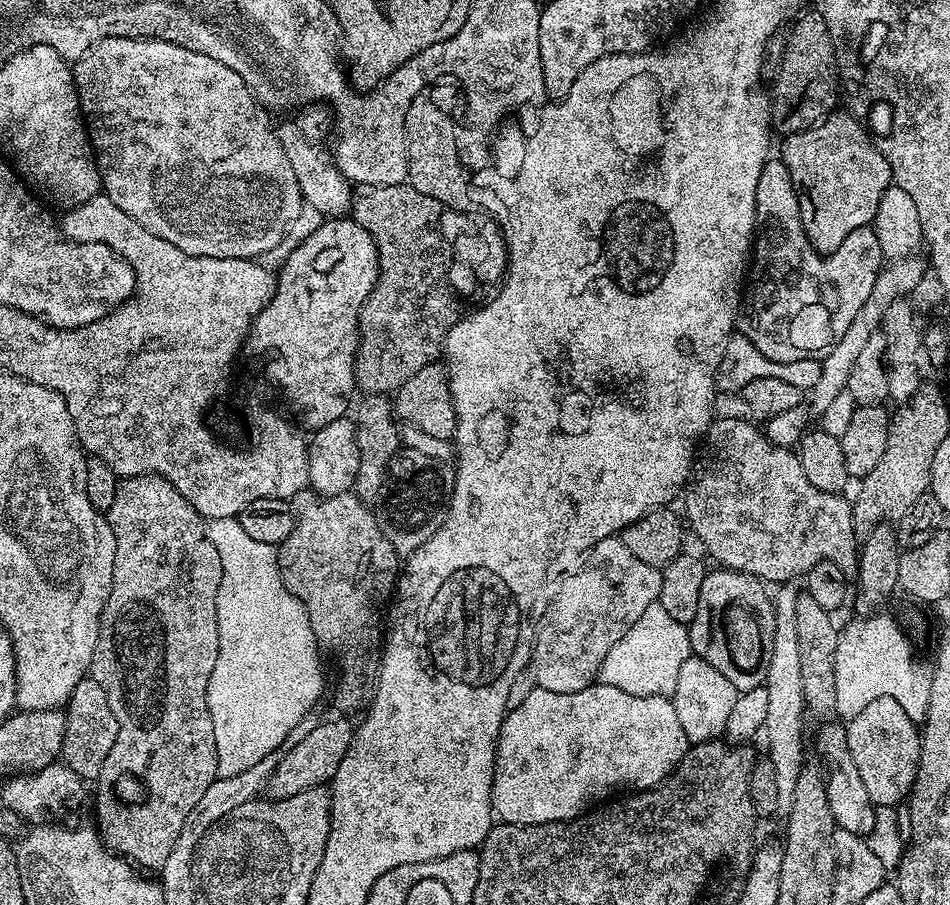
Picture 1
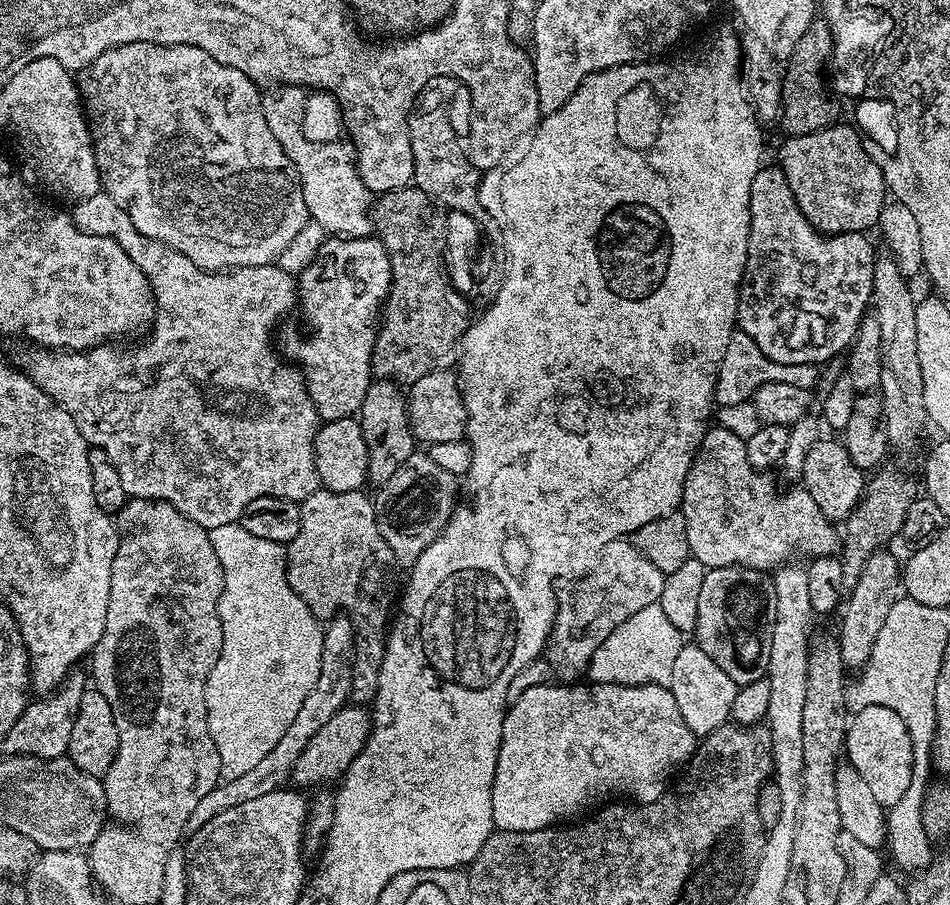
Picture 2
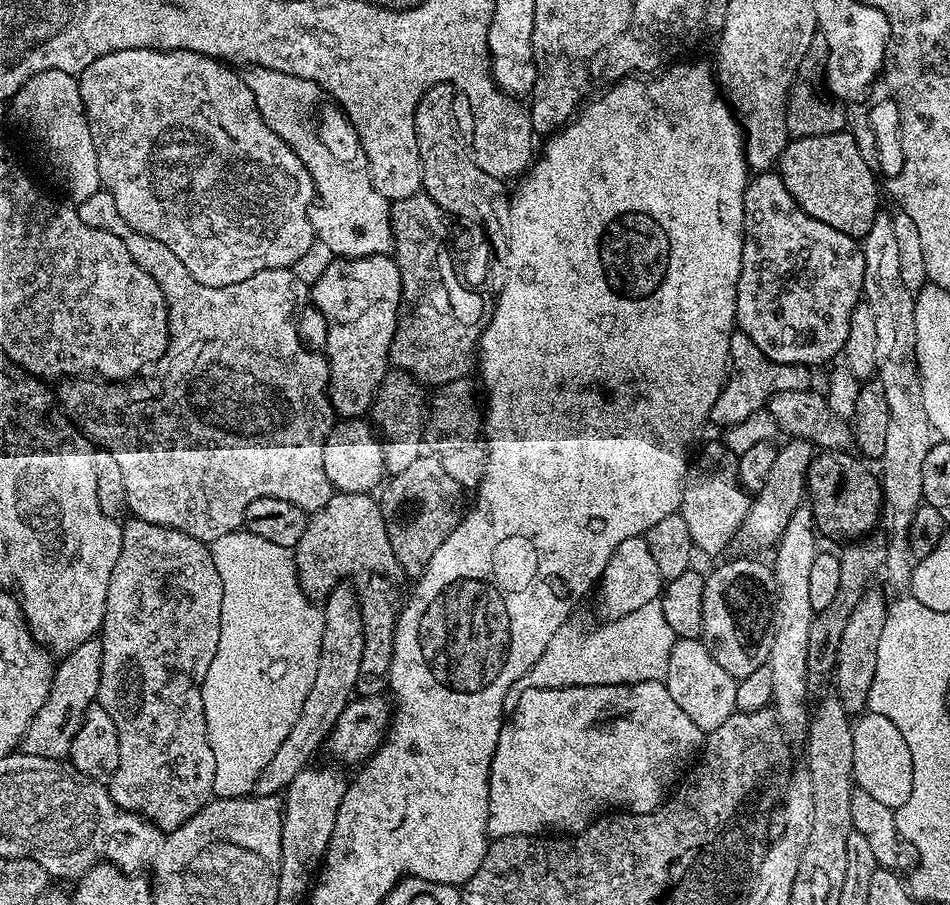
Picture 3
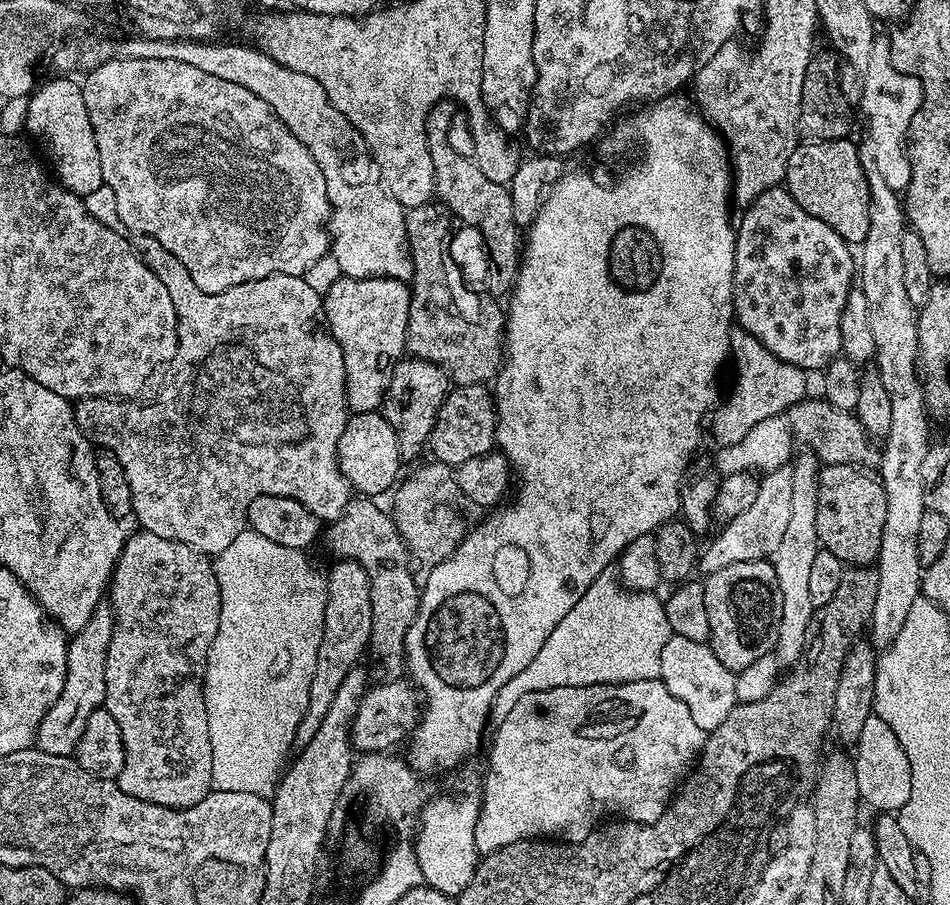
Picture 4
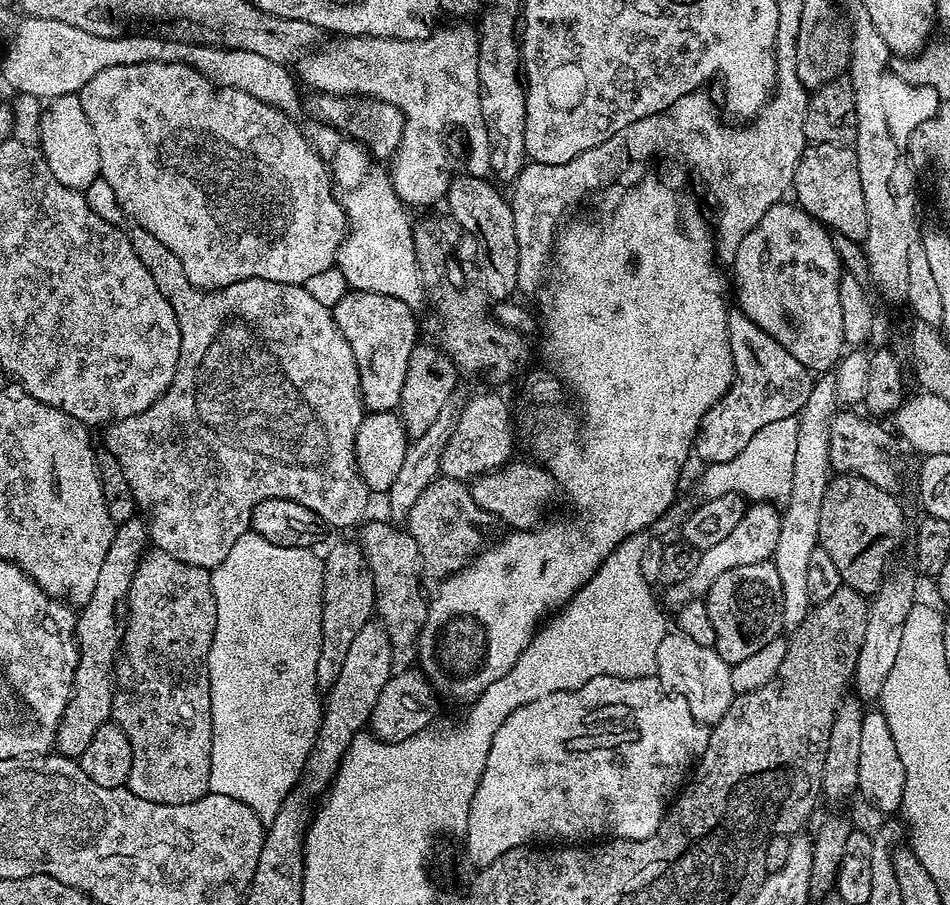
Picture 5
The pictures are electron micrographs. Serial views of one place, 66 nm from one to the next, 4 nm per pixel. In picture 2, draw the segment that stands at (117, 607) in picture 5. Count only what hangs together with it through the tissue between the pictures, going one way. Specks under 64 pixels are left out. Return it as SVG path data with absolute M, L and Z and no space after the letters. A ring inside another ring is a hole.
M76 670L60 683L54 694L33 699L24 707L18 722L10 726L2 741L3 751L13 756L33 756L39 760L64 756L70 746L70 730L74 730L74 718L78 718L78 706L85 690L84 676L80 670Z

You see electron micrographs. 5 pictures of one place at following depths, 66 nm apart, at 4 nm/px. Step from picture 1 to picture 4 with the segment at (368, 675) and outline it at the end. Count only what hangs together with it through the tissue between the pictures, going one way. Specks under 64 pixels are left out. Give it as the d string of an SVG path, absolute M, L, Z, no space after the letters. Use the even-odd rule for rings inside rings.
M353 498L346 510L326 528L328 548L333 557L356 560L370 578L370 614L372 615L372 639L370 652L376 655L376 664L384 671L384 680L398 680L405 675L404 647L406 630L414 622L420 605L421 585L412 577L408 548L396 529L396 523L387 511L379 508L372 498Z

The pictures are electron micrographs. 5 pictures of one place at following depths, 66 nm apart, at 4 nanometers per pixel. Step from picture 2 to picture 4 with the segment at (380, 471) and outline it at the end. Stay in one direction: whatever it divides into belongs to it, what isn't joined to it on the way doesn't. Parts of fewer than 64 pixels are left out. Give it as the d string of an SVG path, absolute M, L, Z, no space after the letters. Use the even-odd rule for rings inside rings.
M402 358L394 366L390 386L384 395L382 415L394 426L398 438L401 461L412 460L420 451L425 451L428 435L434 430L438 410L448 397L450 381L446 373L432 362L415 358Z

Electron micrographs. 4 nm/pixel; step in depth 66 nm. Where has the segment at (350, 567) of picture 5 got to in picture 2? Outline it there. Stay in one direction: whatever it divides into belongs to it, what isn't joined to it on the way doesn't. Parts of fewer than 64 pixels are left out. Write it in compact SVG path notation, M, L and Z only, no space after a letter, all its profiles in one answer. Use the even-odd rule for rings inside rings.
M341 614L327 621L322 638L322 666L318 670L318 682L314 682L314 690L306 694L306 702L302 702L298 718L290 722L290 730L282 734L278 746L274 746L274 750L270 750L270 754L266 754L266 758L262 758L258 766L250 766L246 774L217 784L214 790L210 790L210 794L206 794L206 798L202 798L202 802L198 802L194 814L190 814L188 819L189 833L196 832L206 822L210 822L210 818L217 816L223 808L238 806L242 802L254 802L254 798L281 791L287 785L284 783L289 783L298 758L302 750L306 750L310 738L314 738L314 734L318 734L318 730L322 730L322 726L326 726L326 722L330 722L330 718L334 718L334 714L338 714L338 710L349 703L352 695L352 653L355 646L356 632L347 616Z

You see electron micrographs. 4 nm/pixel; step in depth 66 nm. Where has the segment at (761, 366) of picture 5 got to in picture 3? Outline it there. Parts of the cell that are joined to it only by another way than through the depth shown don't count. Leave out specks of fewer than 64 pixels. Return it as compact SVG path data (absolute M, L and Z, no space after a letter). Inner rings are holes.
M740 338L735 341L730 357L731 375L724 381L724 388L718 394L718 402L714 402L712 407L713 421L735 426L750 418L750 414L761 411L774 393L786 390L809 390L813 387L812 376L808 373L811 371L805 365L766 362L763 356L753 355L749 348L747 339ZM751 355L754 357L753 360ZM748 376L752 376L752 381L748 381Z

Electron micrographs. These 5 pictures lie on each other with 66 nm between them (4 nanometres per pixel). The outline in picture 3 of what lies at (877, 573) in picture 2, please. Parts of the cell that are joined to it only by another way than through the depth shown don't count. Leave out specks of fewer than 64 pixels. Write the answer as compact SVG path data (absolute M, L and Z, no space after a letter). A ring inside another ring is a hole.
M876 586L869 587L868 591L862 594L858 606L854 606L854 611L846 622L846 630L842 630L842 642L838 642L834 669L834 695L844 704L849 714L860 714L865 711L870 682L874 682L874 670L878 666L878 638L882 638L882 626L886 626L889 607L889 601L884 601L883 594Z

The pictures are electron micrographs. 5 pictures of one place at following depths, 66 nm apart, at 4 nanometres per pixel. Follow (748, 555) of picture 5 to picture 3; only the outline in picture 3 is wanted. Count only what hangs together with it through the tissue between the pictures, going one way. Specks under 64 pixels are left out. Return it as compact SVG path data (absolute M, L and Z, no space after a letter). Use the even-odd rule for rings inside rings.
M797 438L784 443L788 444L781 443L777 447L774 466L771 467L770 474L766 475L765 485L760 492L755 493L754 499L749 503L746 518L736 532L735 543L740 544L741 550L744 551L741 553L760 554L763 548L771 549L777 545L791 516L805 499L808 467L814 455L814 446L808 440Z

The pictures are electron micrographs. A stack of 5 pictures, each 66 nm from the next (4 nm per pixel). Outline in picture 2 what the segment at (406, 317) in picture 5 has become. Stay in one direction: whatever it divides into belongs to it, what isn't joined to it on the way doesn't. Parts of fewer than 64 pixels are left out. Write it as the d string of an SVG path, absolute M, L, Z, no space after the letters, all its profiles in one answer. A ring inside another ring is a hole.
M372 234L325 239L316 259L311 260L299 273L298 312L304 315L305 322L312 327L312 333L305 340L294 341L287 355L304 373L308 393L321 421L355 417L359 413L362 398L366 398L366 390L374 379L372 351L380 313L391 285L392 259L386 254L386 246L382 246L382 242Z

